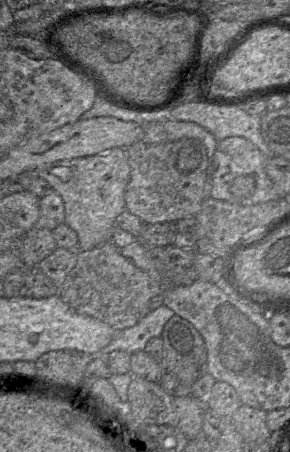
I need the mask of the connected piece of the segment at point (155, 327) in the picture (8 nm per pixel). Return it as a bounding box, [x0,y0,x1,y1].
[96,304,174,356]

